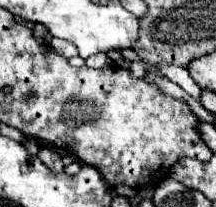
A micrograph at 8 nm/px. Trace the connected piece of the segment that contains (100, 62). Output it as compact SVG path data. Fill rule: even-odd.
M100 52L97 55L93 55L85 60L87 66L92 68L103 68L105 66L113 65L113 61L105 55L105 53Z

